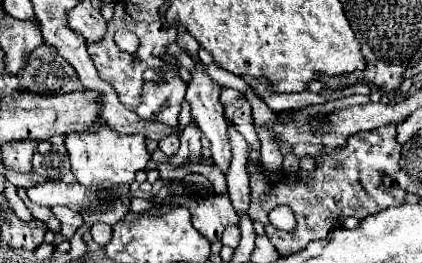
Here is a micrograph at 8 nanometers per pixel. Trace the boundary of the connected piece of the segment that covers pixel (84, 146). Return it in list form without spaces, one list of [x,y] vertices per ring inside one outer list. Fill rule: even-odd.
[[[97,125],[81,133],[69,133],[65,147],[69,151],[71,171],[77,177],[77,183],[93,189],[109,189],[121,183],[133,183],[135,173],[145,171],[151,159],[151,153],[145,145],[145,137],[141,133],[121,135],[107,125]]]

